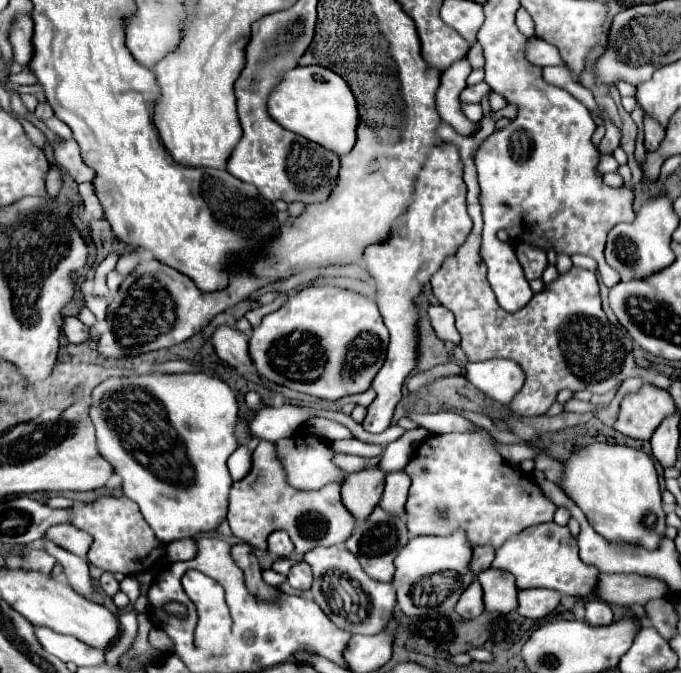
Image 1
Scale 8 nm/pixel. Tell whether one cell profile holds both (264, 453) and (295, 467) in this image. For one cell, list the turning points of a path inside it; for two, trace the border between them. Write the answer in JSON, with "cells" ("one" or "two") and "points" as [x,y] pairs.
{"cells":"two","points":[[275,442],[277,460],[281,463],[281,468],[284,468],[285,482],[290,487],[301,492],[312,492],[323,490],[331,484]]}

